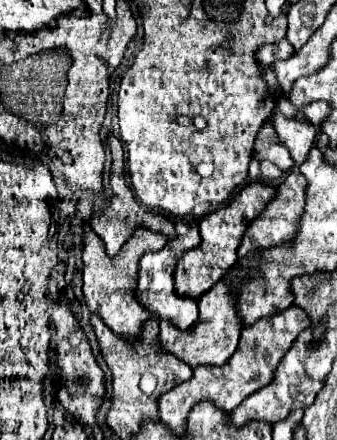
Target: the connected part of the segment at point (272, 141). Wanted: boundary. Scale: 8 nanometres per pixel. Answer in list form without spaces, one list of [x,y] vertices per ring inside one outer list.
[[[270,122],[258,132],[256,144],[254,144],[254,158],[264,158],[274,164],[280,164],[280,168],[292,168],[294,162],[290,158],[290,152],[278,142],[278,134]]]

